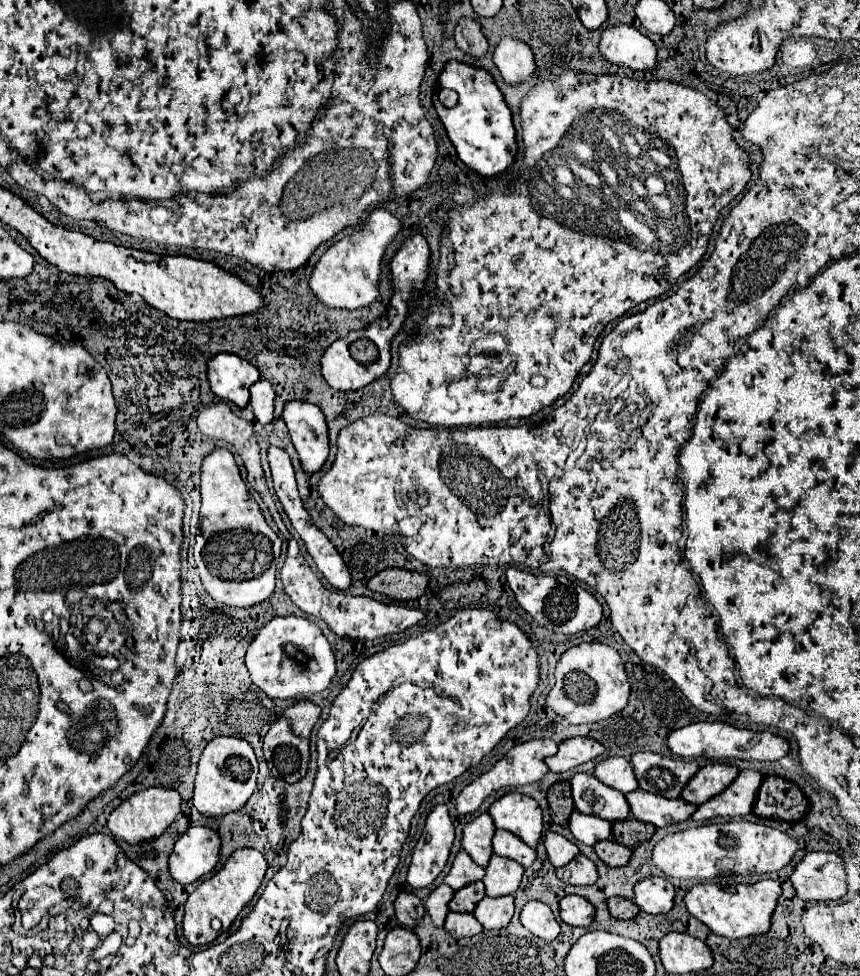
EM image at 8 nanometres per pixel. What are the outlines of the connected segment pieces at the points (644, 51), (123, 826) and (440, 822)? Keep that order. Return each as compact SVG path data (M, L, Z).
M626 24L604 30L600 40L600 52L610 64L630 70L644 72L656 68L658 64L654 42Z
M146 788L128 800L124 800L110 816L108 828L116 838L122 838L128 844L140 844L144 840L154 840L176 820L182 812L182 796L170 788Z
M436 806L428 818L420 840L416 842L412 862L406 874L408 886L426 888L444 870L454 842L454 824L446 806Z

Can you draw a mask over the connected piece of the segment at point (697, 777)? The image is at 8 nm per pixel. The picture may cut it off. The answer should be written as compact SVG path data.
M710 764L700 768L700 772L696 772L690 782L686 784L686 788L682 790L682 800L700 806L702 802L708 802L710 798L714 798L716 794L720 794L734 778L736 778L738 770L730 764Z

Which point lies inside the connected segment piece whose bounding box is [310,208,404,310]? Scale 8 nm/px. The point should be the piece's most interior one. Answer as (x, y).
(347, 276)

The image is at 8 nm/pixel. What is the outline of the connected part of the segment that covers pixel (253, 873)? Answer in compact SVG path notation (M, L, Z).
M252 848L236 850L218 874L214 874L210 880L202 882L188 896L188 902L184 906L184 938L192 946L204 946L204 944L214 942L218 938L218 932L210 928L210 922L214 918L218 918L222 922L222 930L228 930L232 926L232 922L236 920L236 916L240 914L240 910L256 894L264 874L266 874L266 868L268 868L268 864L258 850L252 850Z

